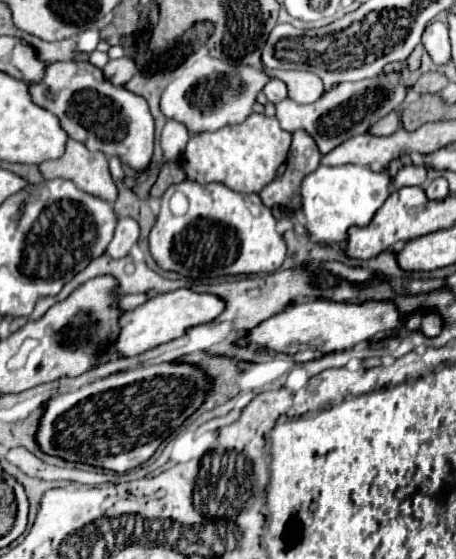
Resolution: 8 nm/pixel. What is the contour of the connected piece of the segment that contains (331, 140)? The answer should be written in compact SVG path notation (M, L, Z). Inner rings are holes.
M381 73L373 79L339 83L339 87L329 89L329 93L325 93L321 99L317 99L311 105L299 105L287 97L275 107L277 107L277 121L285 131L289 133L297 129L309 131L309 135L313 135L313 139L317 141L321 155L327 155L343 141L365 133L367 127L377 123L381 117L389 115L399 103L403 103L403 99L405 99L405 87L403 87L401 73L391 73L391 75Z

